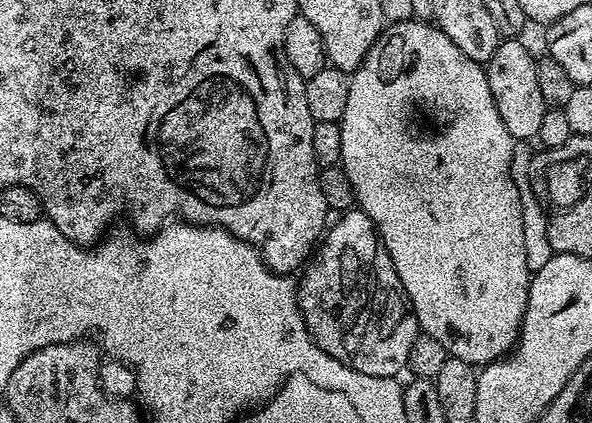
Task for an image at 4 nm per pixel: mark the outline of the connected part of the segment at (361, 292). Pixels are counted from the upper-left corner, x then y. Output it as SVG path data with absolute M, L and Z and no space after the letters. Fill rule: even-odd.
M352 209L342 212L336 219L339 220L336 223L334 220L322 236L317 258L308 262L298 276L299 311L316 345L337 361L373 377L398 376L398 371L407 367L413 341L421 334L405 285L401 285L401 277L397 277L397 269L393 269L393 261L379 237L379 230L365 212Z

